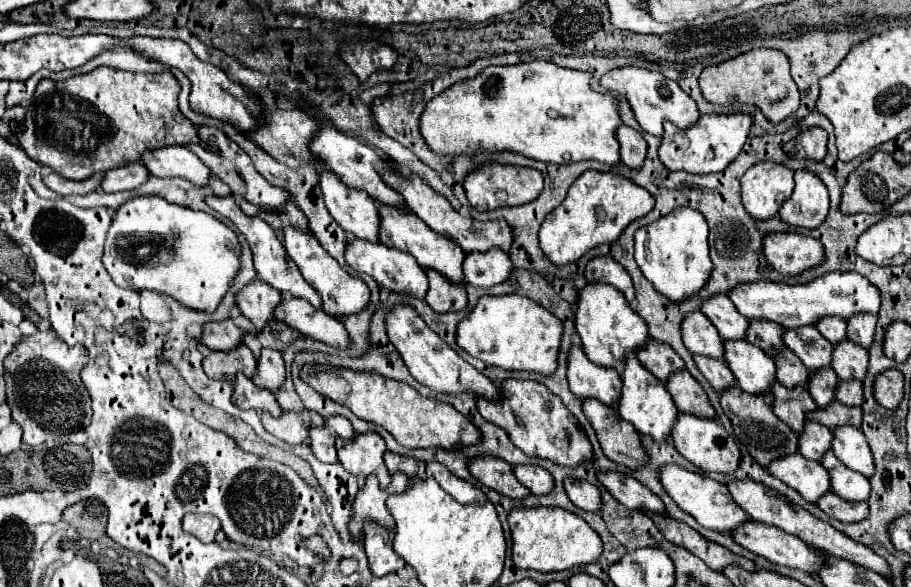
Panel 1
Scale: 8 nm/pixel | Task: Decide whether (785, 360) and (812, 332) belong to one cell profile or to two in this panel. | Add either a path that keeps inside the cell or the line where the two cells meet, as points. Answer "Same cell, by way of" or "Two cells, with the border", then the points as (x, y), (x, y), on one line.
Two cells, with the border (785, 348), (795, 353), (796, 357), (811, 372)

